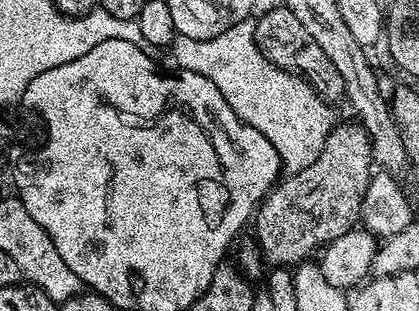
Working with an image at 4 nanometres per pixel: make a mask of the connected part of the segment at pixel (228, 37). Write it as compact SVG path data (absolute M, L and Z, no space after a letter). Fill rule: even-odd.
M248 18L237 22L237 26L229 26L225 34L217 34L217 38L185 38L176 35L169 49L170 55L175 55L176 65L189 70L193 74L201 74L201 78L209 78L217 90L221 90L225 102L253 130L261 130L269 142L273 142L273 150L277 150L279 163L284 173L290 174L305 170L313 162L317 162L317 154L325 146L325 138L331 133L337 117L331 113L332 105L311 89L306 80L284 70L269 66L263 56L263 51L255 46L255 20Z

